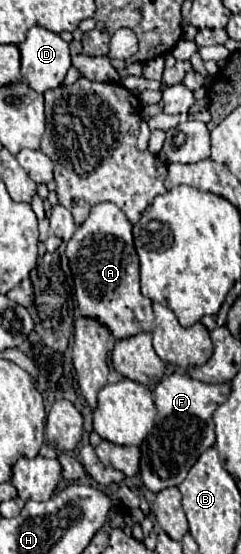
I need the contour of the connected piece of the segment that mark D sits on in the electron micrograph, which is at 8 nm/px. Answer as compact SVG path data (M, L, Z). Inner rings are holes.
M40 26L28 30L26 40L20 44L20 56L24 62L22 78L40 94L58 88L72 66L68 44Z

